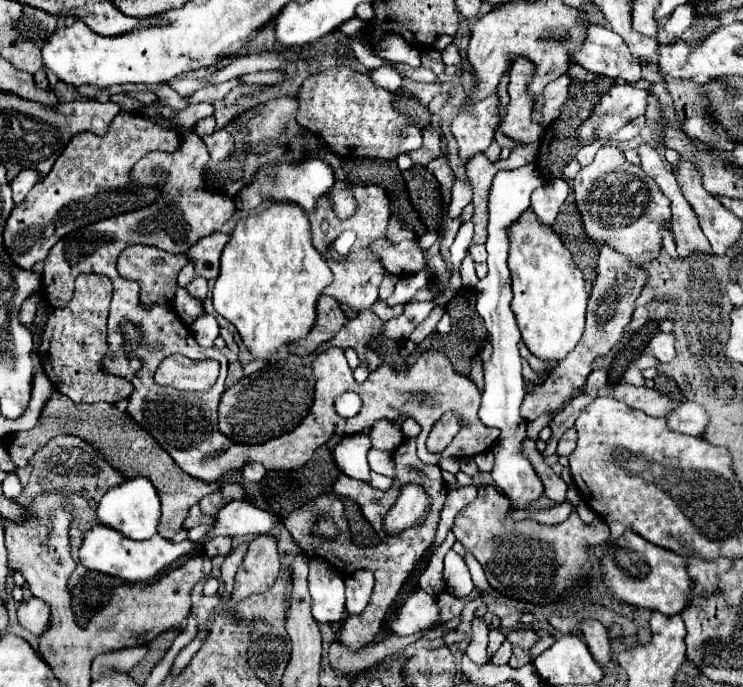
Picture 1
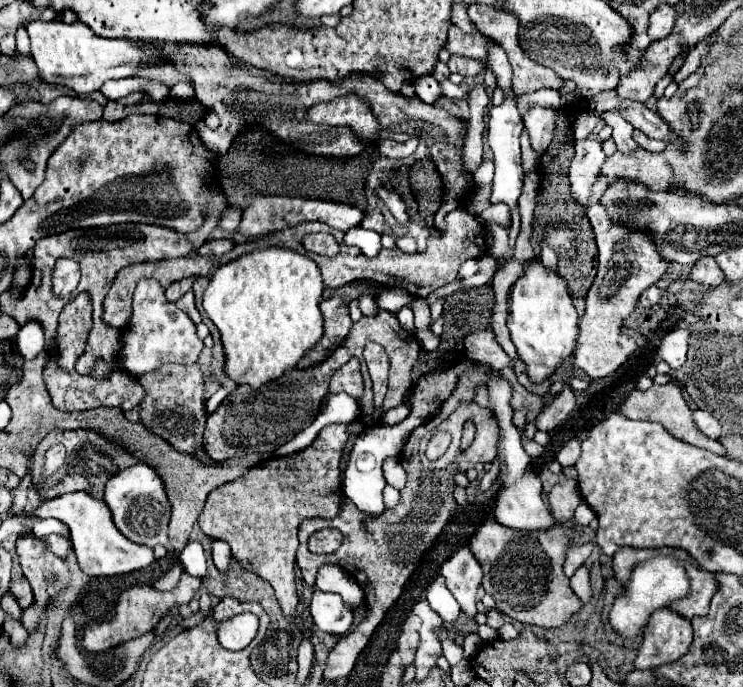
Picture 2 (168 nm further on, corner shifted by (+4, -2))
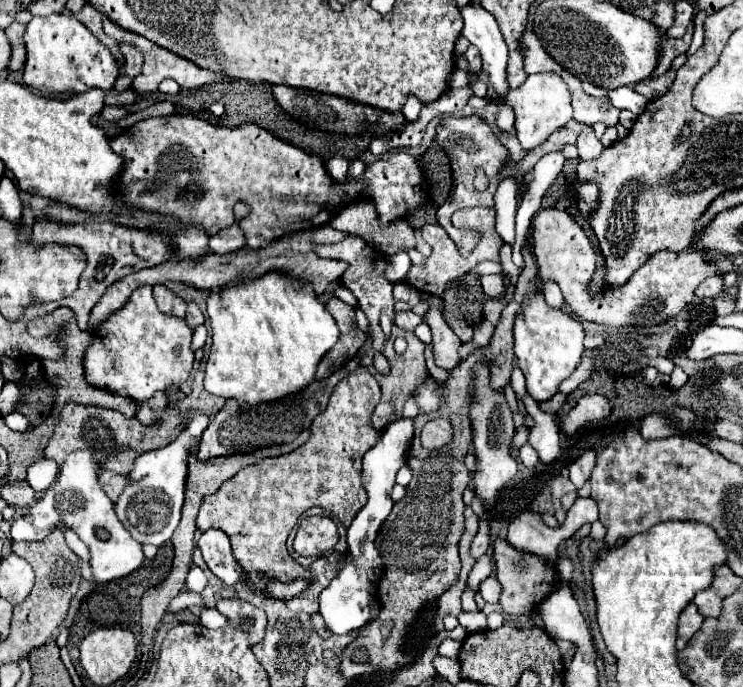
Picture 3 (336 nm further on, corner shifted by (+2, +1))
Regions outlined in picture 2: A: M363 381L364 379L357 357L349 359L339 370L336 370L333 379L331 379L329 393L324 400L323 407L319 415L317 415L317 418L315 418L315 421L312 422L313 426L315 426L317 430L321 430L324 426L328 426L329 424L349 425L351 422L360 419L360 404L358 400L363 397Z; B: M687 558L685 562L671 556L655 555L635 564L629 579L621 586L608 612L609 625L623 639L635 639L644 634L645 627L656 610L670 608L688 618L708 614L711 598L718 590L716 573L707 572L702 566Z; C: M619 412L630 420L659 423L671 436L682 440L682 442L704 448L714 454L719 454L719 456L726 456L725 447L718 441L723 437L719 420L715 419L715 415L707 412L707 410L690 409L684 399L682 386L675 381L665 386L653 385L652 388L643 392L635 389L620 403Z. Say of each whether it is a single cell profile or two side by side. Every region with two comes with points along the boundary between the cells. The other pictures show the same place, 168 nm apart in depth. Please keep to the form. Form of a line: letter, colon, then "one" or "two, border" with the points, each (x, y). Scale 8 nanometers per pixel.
A: two, border (329, 393), (345, 392), (357, 401)
B: two, border (684, 562), (690, 591), (683, 597), (673, 601), (669, 607)
C: two, border (693, 410), (691, 415), (696, 427), (708, 437), (717, 440)

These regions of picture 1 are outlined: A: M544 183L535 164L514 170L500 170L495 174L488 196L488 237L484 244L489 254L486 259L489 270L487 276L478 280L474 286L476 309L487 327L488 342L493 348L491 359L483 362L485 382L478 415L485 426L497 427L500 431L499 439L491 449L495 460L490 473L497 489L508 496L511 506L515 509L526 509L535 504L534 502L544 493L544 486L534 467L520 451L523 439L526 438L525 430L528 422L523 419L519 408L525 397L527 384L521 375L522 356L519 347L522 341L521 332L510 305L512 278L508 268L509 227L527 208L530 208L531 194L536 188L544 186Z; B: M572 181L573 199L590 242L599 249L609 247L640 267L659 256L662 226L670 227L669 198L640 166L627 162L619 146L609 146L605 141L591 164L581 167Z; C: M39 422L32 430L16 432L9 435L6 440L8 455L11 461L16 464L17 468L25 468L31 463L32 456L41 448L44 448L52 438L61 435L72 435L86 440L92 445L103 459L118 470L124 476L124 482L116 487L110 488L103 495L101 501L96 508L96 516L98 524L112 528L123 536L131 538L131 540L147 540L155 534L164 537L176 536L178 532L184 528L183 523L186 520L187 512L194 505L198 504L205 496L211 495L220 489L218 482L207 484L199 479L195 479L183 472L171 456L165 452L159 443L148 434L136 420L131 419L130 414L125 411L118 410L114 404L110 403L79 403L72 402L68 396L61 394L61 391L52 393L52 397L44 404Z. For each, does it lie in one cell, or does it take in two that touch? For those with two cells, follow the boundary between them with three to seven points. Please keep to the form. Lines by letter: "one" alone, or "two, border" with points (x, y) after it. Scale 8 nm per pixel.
A: one
B: one
C: two, border (124, 481), (144, 476), (152, 483), (160, 504), (158, 532)

